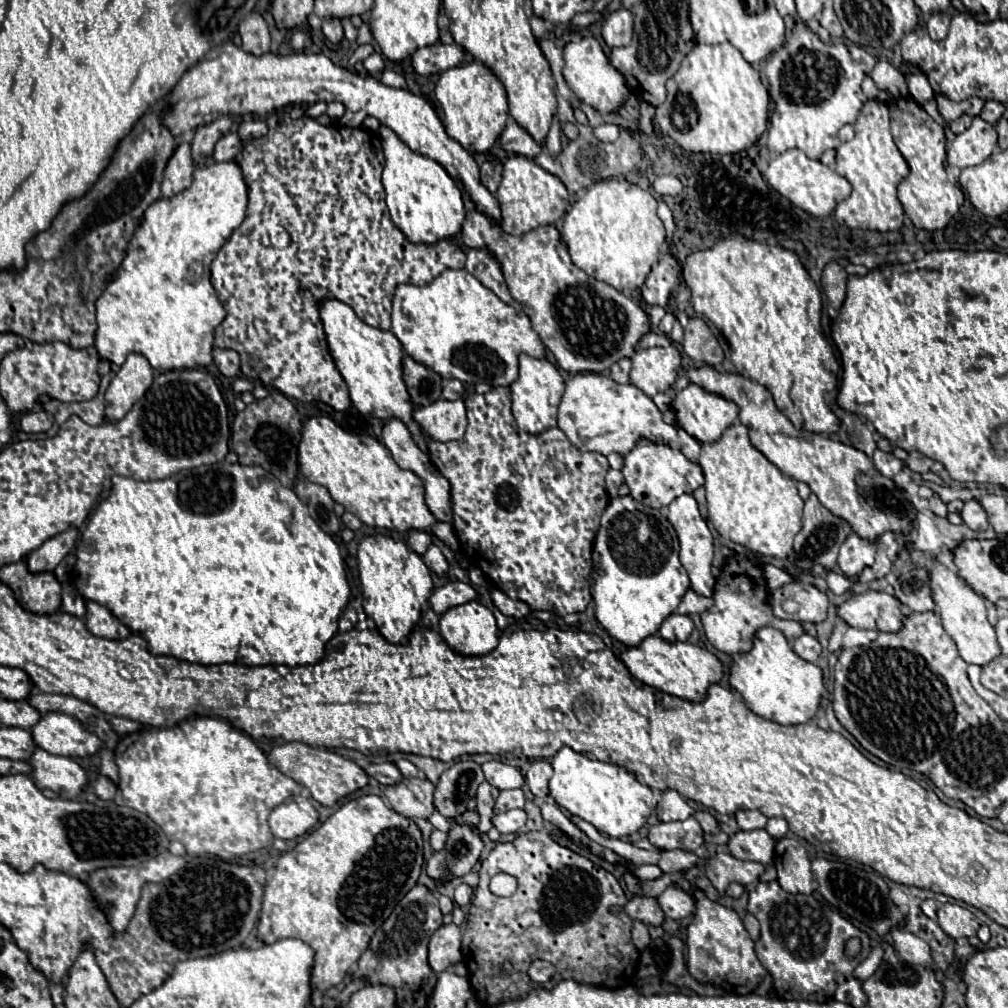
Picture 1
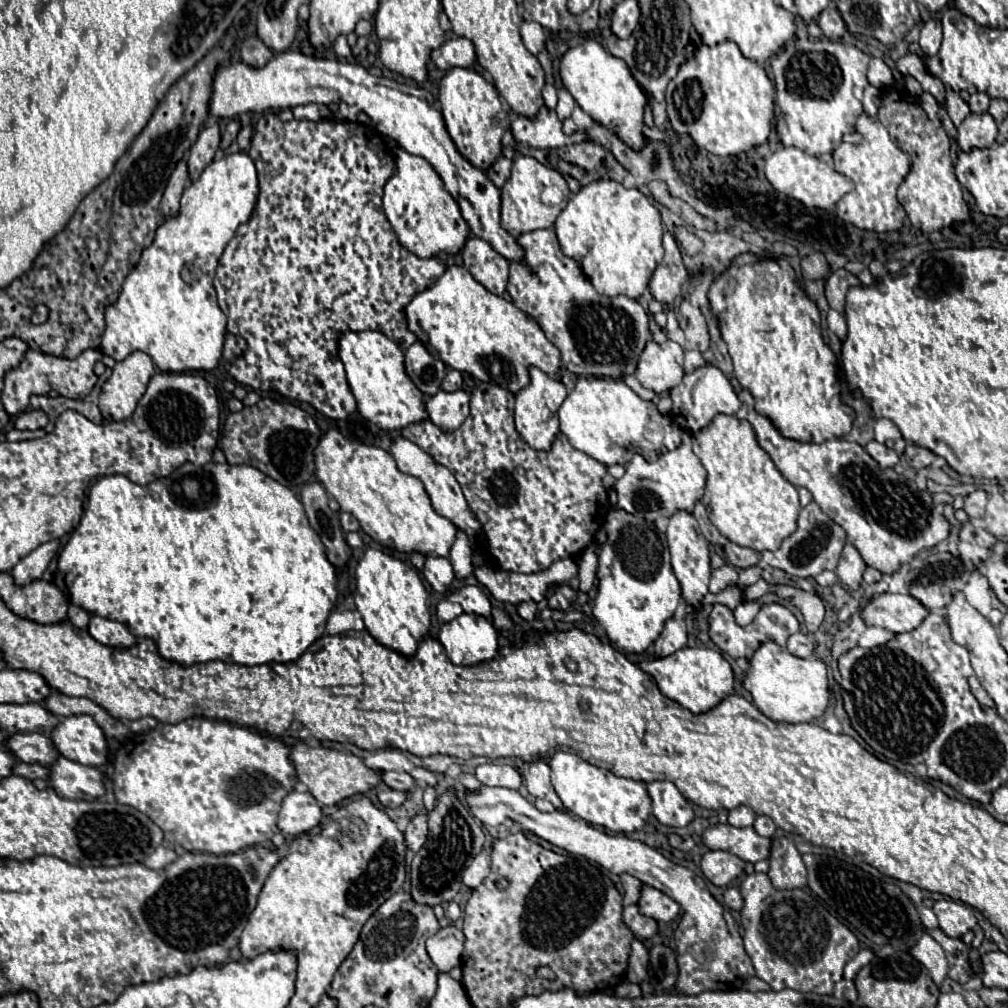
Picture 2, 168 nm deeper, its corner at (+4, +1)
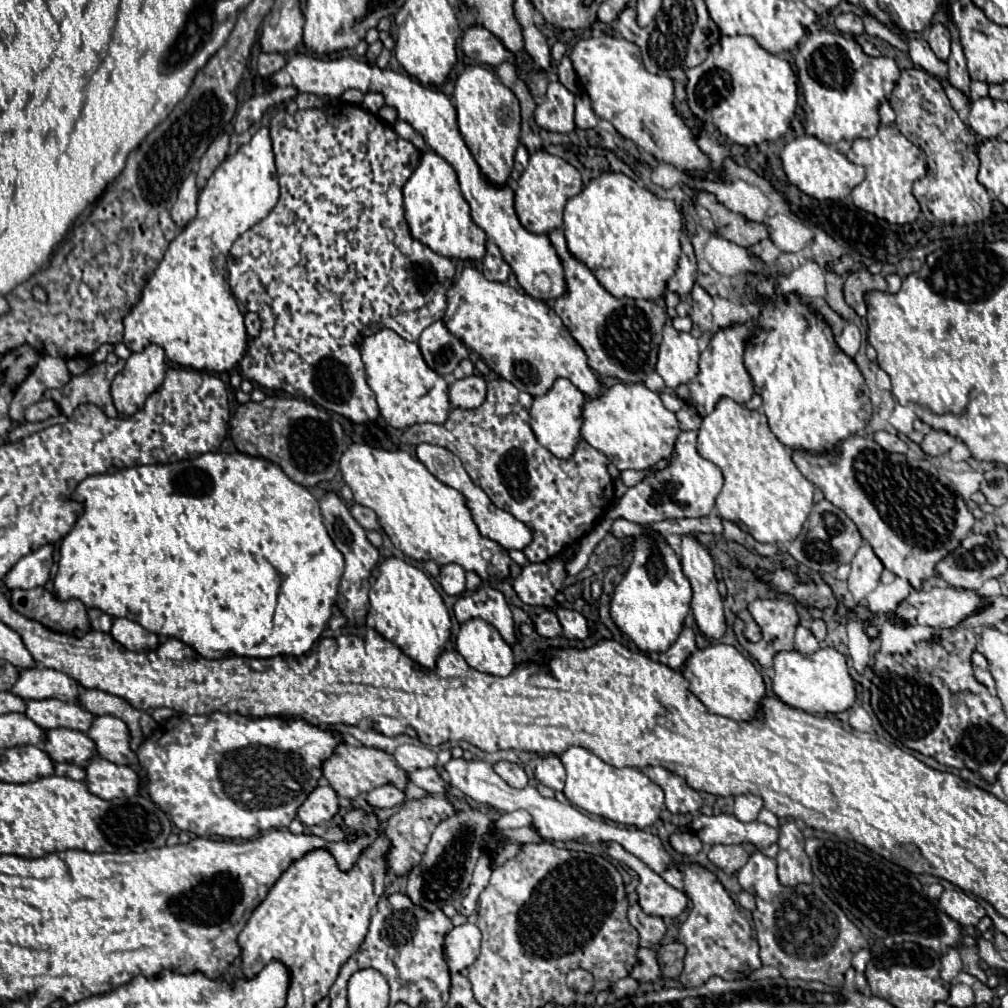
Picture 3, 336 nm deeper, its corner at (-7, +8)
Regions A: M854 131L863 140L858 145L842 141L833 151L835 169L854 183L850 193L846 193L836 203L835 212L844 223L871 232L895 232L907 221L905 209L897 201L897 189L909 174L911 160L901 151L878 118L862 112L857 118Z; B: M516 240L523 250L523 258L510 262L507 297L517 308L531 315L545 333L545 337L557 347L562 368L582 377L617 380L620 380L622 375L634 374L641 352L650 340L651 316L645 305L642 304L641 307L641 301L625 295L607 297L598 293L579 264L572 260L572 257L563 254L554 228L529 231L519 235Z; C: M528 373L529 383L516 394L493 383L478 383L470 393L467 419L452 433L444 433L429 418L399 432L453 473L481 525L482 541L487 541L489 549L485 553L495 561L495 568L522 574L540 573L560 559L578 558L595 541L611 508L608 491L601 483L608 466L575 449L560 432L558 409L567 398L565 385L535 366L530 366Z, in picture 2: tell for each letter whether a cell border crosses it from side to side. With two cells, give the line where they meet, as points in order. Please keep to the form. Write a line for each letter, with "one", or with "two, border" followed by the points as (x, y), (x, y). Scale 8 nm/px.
A: one
B: one
C: two, border (514, 394), (513, 424), (518, 434), (532, 448), (546, 450), (559, 431)

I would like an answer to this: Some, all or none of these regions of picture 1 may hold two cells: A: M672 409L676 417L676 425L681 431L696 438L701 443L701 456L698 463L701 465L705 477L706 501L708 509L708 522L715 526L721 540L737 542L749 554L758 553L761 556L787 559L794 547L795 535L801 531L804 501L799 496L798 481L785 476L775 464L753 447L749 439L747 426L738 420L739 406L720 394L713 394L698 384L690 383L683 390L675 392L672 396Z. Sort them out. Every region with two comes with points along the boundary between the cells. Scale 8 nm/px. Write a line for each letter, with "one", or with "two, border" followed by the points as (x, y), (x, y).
A: two, border (737, 420), (715, 441), (701, 443)

